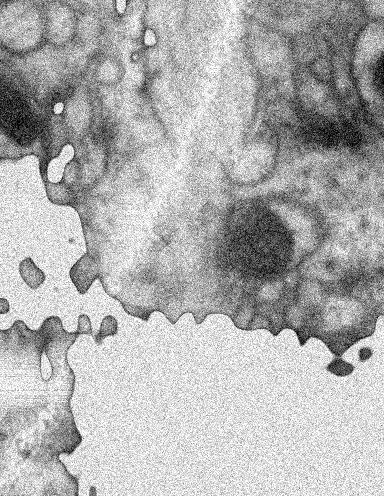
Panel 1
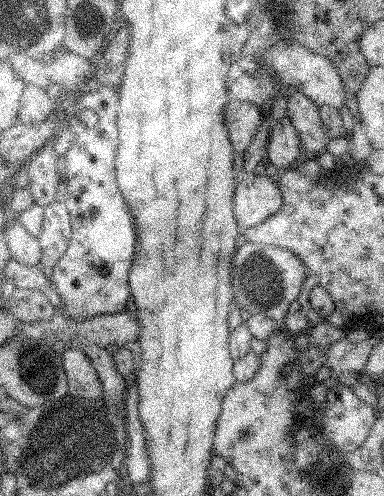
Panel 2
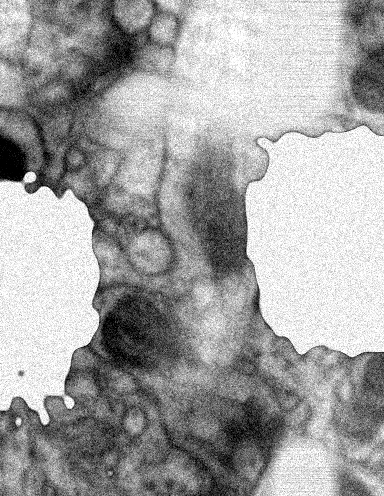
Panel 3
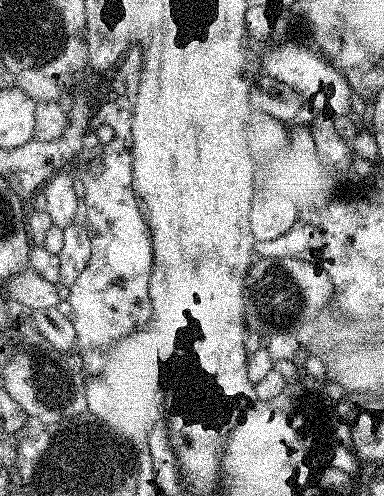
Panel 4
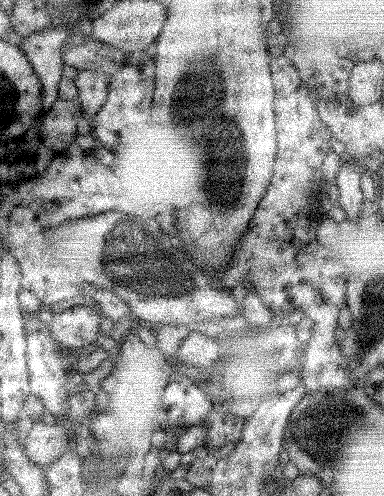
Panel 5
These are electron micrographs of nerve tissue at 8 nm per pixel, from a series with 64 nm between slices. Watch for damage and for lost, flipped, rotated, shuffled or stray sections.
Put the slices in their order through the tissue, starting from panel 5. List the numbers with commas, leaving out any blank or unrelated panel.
5, 3, 1, 4, 2

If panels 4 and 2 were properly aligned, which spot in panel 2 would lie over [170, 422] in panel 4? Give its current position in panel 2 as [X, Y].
[151, 406]

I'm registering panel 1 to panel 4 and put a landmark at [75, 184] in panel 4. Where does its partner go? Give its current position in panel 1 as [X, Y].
[90, 86]

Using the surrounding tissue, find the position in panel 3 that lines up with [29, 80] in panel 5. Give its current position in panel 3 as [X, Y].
[38, 150]

